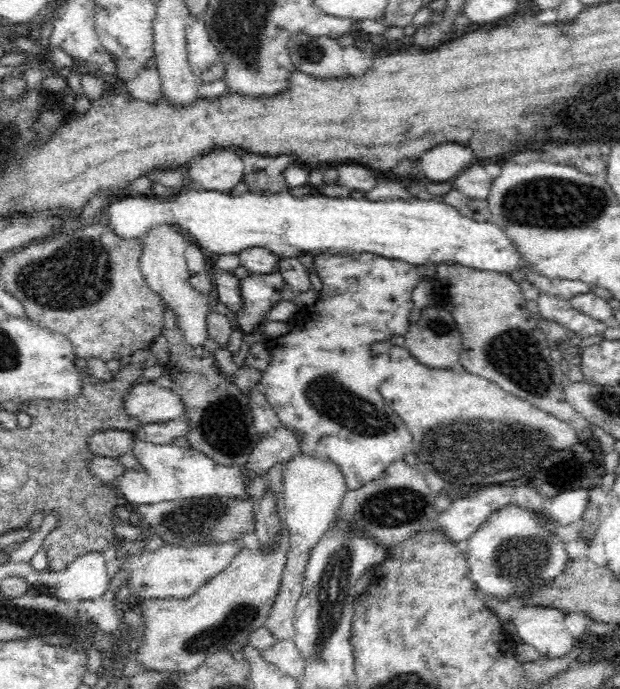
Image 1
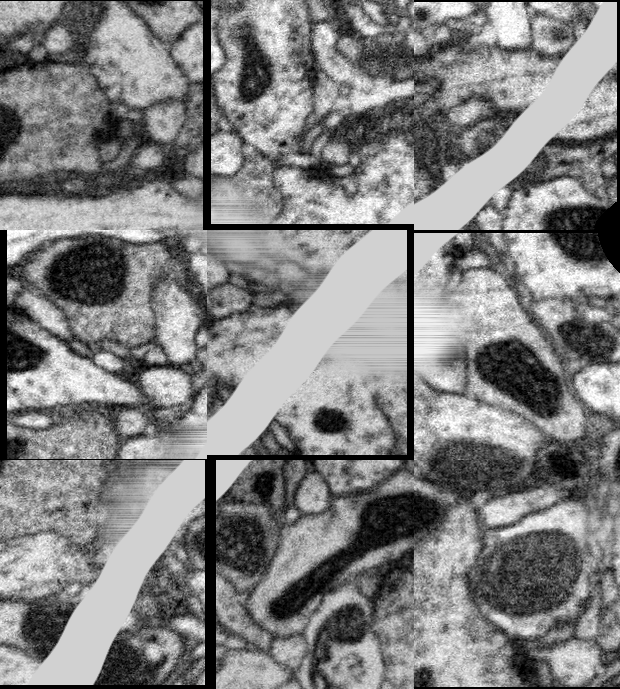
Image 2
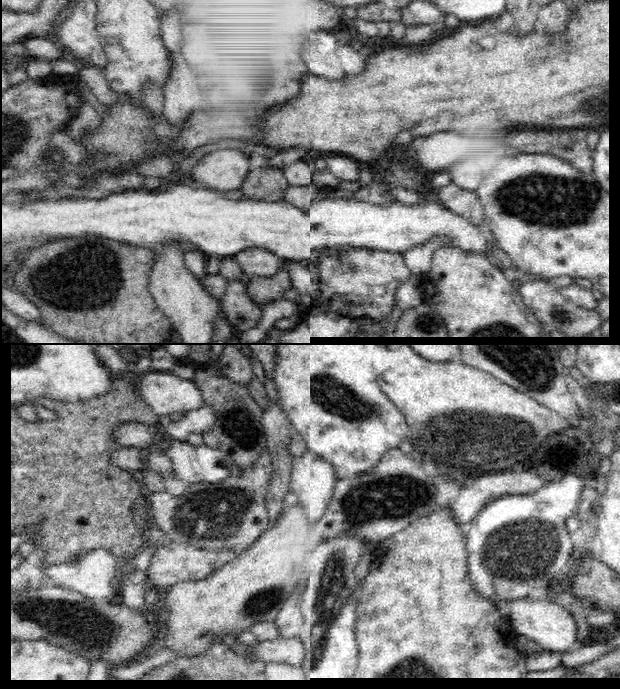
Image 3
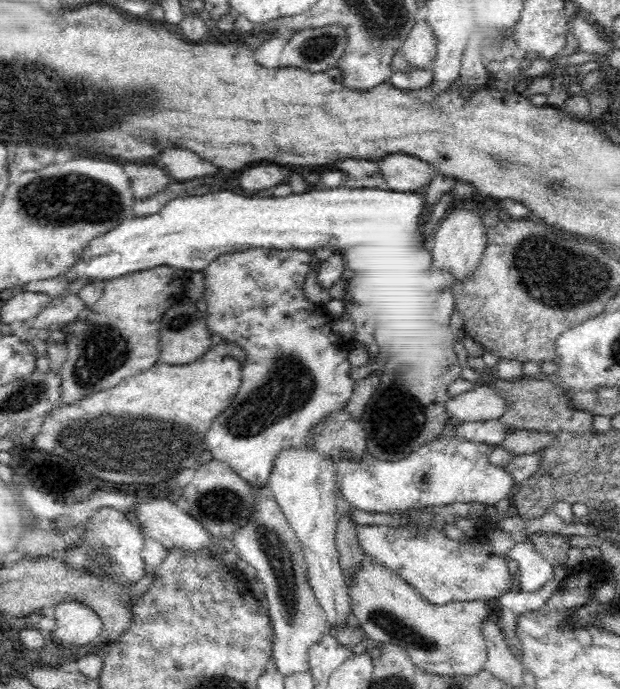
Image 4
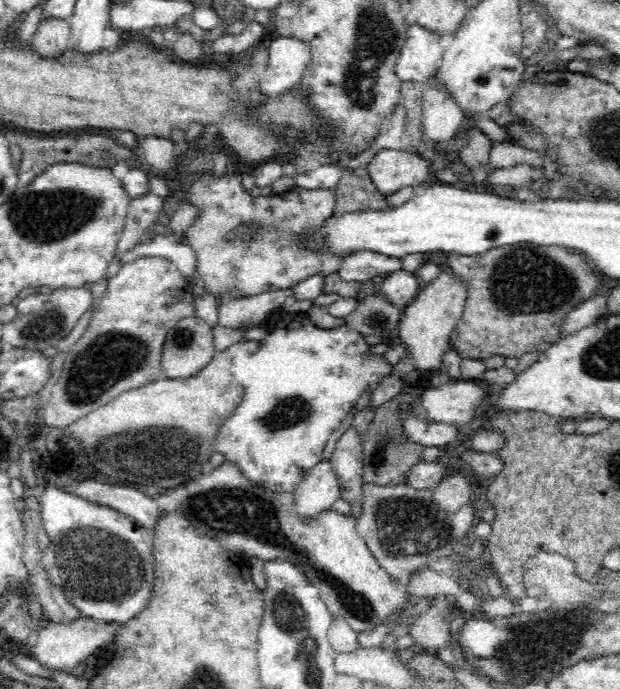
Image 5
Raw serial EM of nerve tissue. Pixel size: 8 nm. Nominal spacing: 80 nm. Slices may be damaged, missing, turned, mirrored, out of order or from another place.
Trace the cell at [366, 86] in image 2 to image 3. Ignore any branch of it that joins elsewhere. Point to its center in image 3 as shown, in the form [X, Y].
[317, 52]

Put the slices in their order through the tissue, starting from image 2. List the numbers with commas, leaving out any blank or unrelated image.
2, 5, 3, 1, 4

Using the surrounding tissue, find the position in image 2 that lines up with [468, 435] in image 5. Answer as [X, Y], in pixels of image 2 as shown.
[142, 422]

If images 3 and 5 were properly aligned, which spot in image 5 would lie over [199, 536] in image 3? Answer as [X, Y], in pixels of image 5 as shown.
[430, 545]

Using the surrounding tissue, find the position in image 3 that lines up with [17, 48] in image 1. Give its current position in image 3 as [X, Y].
[18, 46]

